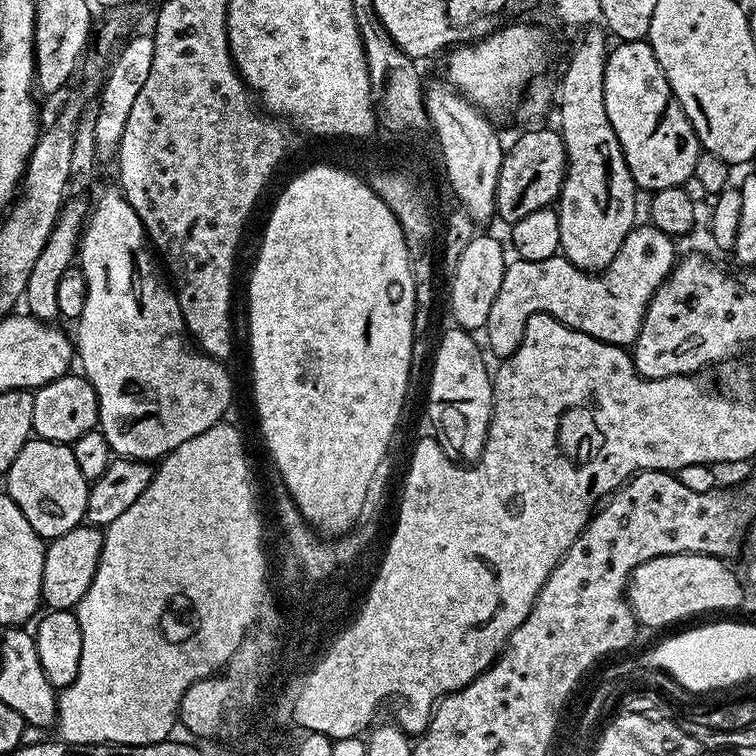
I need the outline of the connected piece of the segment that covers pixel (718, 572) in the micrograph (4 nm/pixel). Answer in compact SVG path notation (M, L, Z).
M683 552L677 556L659 556L642 562L632 571L626 589L626 599L636 616L637 625L648 628L664 628L667 624L676 624L679 620L688 620L699 612L720 612L723 608L736 608L744 600L745 585L741 577L735 576L727 568L725 561L718 556L703 556L697 552Z

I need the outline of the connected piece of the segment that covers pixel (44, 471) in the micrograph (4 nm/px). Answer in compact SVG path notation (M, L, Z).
M29 438L18 458L14 458L6 480L6 495L18 506L18 510L22 510L22 514L26 514L26 522L34 526L41 540L57 540L62 534L85 523L90 482L82 470L78 470L78 461L74 459L69 445Z

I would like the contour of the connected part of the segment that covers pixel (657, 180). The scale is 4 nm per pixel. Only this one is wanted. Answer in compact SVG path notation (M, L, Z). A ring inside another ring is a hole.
M647 39L643 40L625 40L617 43L615 47L608 53L608 61L604 67L604 97L606 98L606 118L610 118L610 126L614 130L614 134L618 134L618 142L622 146L622 154L626 158L626 166L630 170L630 174L634 178L637 189L644 190L648 188L649 193L658 190L666 190L667 188L678 188L687 185L694 177L694 166L698 162L701 154L700 140L696 136L696 132L692 129L692 123L686 118L686 114L682 110L682 106L677 102L676 97L672 94L672 87L666 78L666 74L662 70L662 66L658 62L658 58L654 54L654 50L648 45Z

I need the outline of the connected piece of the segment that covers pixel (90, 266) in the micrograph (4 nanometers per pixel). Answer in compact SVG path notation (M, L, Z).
M113 190L113 192L104 192L96 200L96 205L90 208L86 216L86 223L80 233L80 242L78 245L78 267L84 273L84 305L82 314L74 331L74 348L78 353L78 364L81 364L82 374L94 386L94 394L98 394L98 410L100 411L100 422L98 431L103 434L108 443L109 449L117 457L125 460L143 460L145 462L159 462L164 459L168 453L173 452L182 442L194 438L194 434L202 434L202 430L210 430L210 426L221 423L225 419L224 411L232 404L232 376L224 369L225 365L213 356L207 356L195 347L190 339L188 329L184 326L184 315L180 309L180 304L176 300L176 294L173 285L166 279L161 265L156 265L157 257L154 255L154 249L144 231L142 222L138 214L126 202L123 192Z

